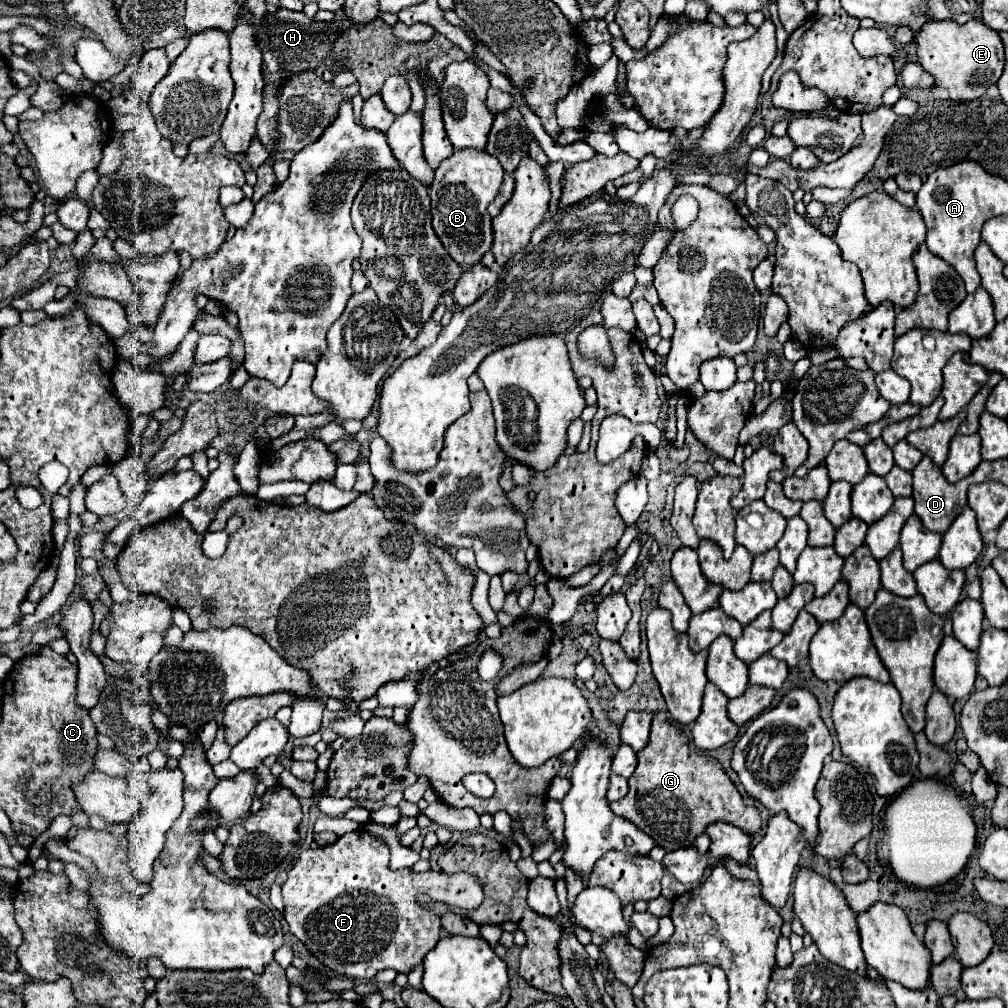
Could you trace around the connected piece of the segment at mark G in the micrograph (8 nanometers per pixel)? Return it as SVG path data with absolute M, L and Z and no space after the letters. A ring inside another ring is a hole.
M655 712L651 740L637 752L637 758L639 764L629 778L629 792L625 798L611 802L611 810L647 832L667 852L695 846L695 838L705 834L713 822L733 824L749 836L761 830L757 808L743 804L743 796L717 760L713 764L709 756L701 756L689 748L687 736L667 722L665 712Z

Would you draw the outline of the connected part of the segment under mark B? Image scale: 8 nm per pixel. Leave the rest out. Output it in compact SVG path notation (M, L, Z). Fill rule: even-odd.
M455 150L437 170L429 188L433 228L441 244L447 248L451 258L463 268L479 264L481 258L491 250L493 230L487 204L497 196L503 180L503 168L499 160L489 156L485 150Z

